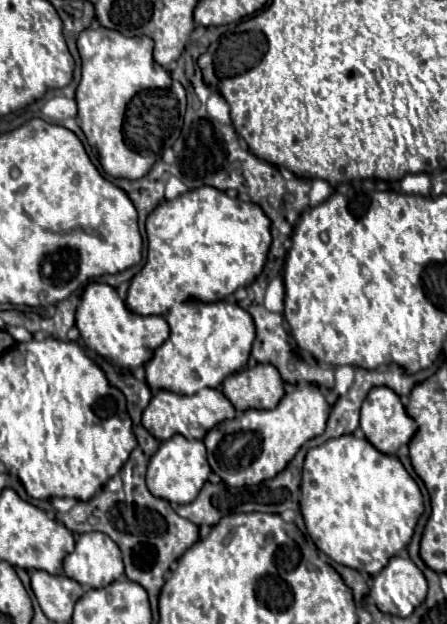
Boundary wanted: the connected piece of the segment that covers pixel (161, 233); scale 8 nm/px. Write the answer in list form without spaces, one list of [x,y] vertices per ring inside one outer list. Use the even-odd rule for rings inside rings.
[[[211,186],[189,190],[171,202],[163,200],[147,216],[147,262],[131,280],[127,308],[141,316],[165,316],[177,302],[225,300],[261,274],[271,246],[269,226],[257,204],[229,198]]]

